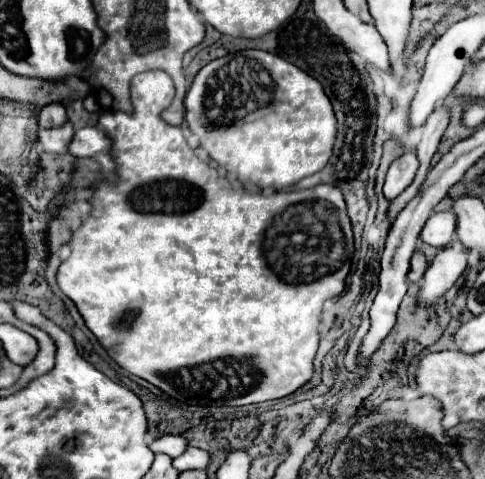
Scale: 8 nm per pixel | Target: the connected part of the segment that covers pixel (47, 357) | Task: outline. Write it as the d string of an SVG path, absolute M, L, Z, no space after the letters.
M16 325L16 327L18 327L18 329L24 329L24 331L30 333L30 335L34 335L34 337L38 339L38 343L40 343L38 357L26 367L26 385L28 385L32 379L48 373L48 371L54 367L56 347L52 347L52 337L50 337L46 331L36 331L36 325L32 325L32 327Z

